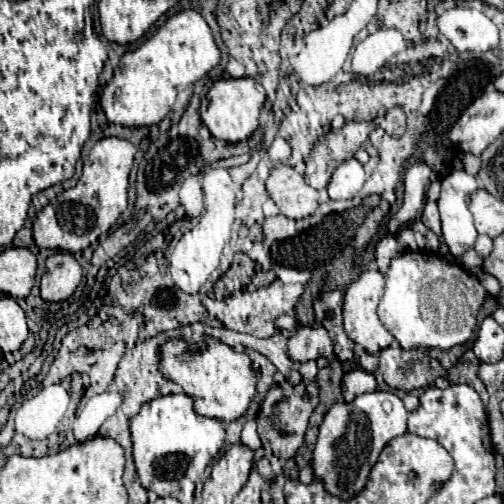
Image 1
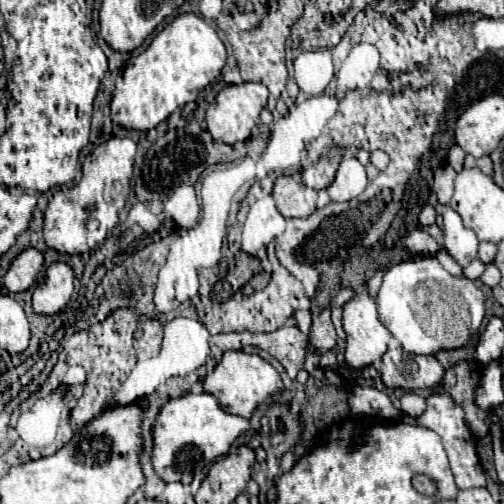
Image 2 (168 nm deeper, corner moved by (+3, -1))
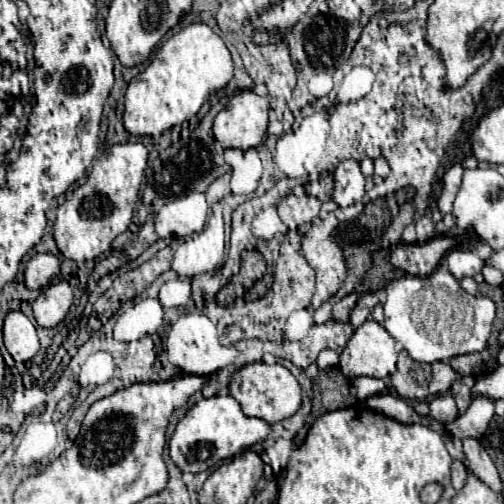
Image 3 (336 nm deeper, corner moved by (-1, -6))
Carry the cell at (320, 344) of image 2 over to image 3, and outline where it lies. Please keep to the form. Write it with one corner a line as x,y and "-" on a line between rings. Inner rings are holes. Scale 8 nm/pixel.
349,294
343,300
335,302
333,304
333,320
335,322
347,322
349,312
351,312
351,306
355,306
355,300
357,300
357,294

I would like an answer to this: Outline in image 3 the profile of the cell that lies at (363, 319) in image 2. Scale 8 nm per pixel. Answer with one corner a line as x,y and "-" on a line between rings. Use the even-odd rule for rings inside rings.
375,320
361,324
339,356
341,372
353,380
359,376
387,378
395,372
397,342

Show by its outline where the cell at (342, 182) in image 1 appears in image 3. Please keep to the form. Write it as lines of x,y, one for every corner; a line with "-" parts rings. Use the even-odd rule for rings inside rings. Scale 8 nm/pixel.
345,160
335,170
333,202
341,208
359,202
365,194
365,176
357,160

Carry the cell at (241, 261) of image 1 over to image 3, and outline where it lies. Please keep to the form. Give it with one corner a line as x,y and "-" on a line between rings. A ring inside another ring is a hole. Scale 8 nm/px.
245,250
241,254
241,268
237,274
237,282
243,284
243,288
251,288
257,280
261,280
265,274
265,260
257,250

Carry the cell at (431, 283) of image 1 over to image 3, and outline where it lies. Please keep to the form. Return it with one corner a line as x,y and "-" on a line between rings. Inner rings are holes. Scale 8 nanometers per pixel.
439,266
431,278
401,276
389,282
385,292
383,326
397,342
403,344
413,360
447,362
453,356
481,352
485,348
491,334
495,304
487,296
469,296
445,266

